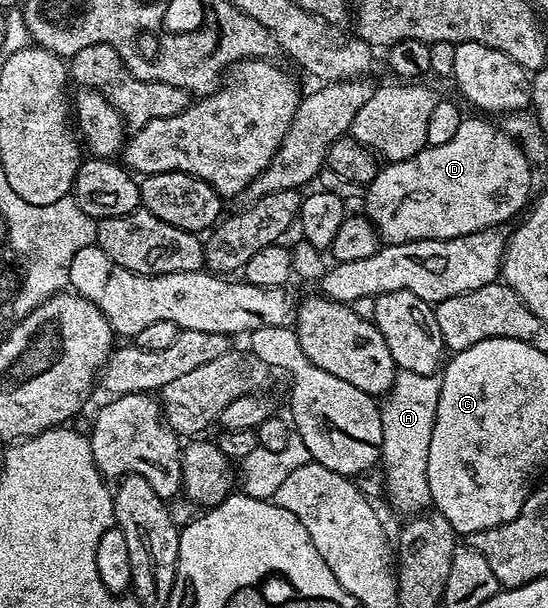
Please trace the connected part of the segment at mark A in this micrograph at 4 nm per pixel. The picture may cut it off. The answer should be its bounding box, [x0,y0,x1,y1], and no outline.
[381,371,440,517]

